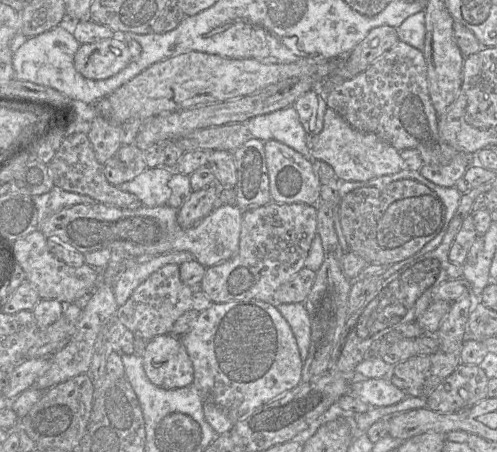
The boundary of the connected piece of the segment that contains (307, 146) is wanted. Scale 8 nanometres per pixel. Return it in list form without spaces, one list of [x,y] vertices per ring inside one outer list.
[[[294,106],[253,117],[245,124],[253,138],[262,141],[276,140],[307,159],[314,160],[311,154],[312,137],[305,131]]]

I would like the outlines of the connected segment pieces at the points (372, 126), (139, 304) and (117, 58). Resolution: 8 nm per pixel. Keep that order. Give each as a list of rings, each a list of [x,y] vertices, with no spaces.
[[[400,40],[364,72],[335,87],[326,104],[354,129],[376,134],[398,151],[418,150],[424,164],[445,166],[456,157],[473,159],[473,154],[460,153],[440,136],[439,116],[430,99],[423,52]]]
[[[167,264],[150,274],[133,290],[127,301],[118,306],[115,317],[135,335],[149,341],[158,335],[171,333],[176,320],[192,309],[193,291],[193,287],[181,281],[179,265]]]
[[[115,33],[111,38],[80,45],[74,66],[85,78],[102,80],[122,71],[131,60],[126,42]]]

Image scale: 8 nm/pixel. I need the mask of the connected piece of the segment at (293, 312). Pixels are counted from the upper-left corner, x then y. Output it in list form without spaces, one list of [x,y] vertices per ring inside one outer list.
[[[303,303],[275,304],[290,325],[295,336],[300,356],[304,361],[308,355],[311,338],[311,322]]]

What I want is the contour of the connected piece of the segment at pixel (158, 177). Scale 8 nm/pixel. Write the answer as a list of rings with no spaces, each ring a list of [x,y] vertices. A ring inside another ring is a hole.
[[[147,168],[134,179],[117,186],[119,189],[136,195],[147,207],[162,206],[168,203],[171,189],[168,185],[172,174],[162,168]]]

